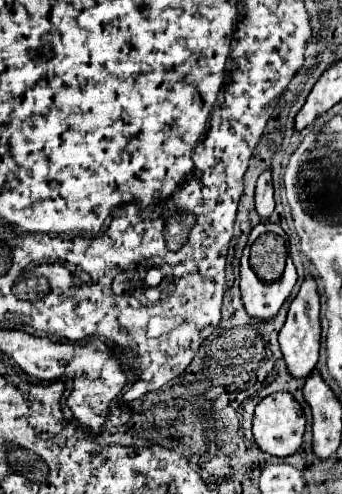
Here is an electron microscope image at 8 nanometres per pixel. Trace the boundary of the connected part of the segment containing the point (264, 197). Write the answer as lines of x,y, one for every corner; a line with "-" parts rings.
264,171
258,177
256,183
256,211
262,219
268,219
268,215
274,211
274,187
272,187
272,171

